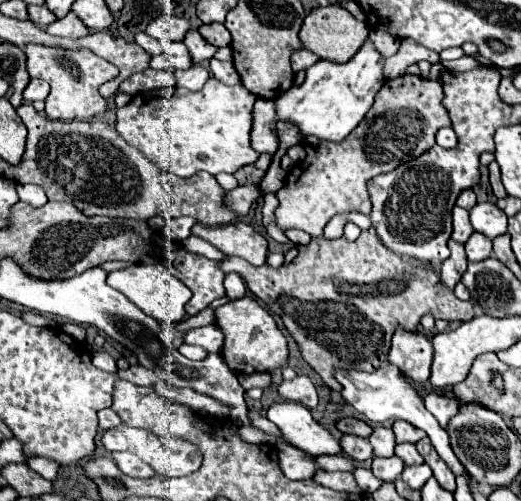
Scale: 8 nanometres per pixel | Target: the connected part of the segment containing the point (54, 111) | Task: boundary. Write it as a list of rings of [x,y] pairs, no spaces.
[[[28,44],[24,52],[28,58],[28,74],[32,78],[46,80],[52,88],[44,108],[48,118],[88,120],[106,112],[106,100],[98,94],[98,86],[118,76],[118,68],[114,68],[110,62],[94,56],[92,52],[70,52],[64,48],[48,48],[38,44]]]

